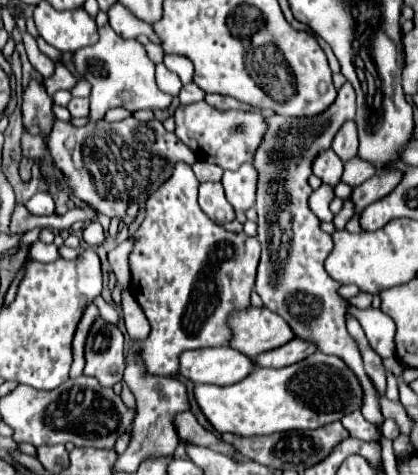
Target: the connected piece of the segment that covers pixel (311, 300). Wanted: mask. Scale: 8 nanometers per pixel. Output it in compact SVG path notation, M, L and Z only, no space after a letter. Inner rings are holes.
M345 83L337 91L337 99L327 109L327 113L319 113L315 117L293 117L293 121L291 117L283 115L267 117L267 137L263 137L253 159L257 169L257 239L263 247L255 291L267 309L281 315L289 323L297 337L313 341L319 351L341 357L353 369L365 391L361 413L373 425L381 425L385 421L379 407L381 395L363 369L363 359L355 339L349 337L345 329L345 311L349 301L339 295L341 285L329 277L323 267L327 255L333 249L331 235L321 231L321 221L307 205L307 199L313 191L307 179L313 173L313 161L317 153L329 149L339 127L353 117L355 91L351 83Z

